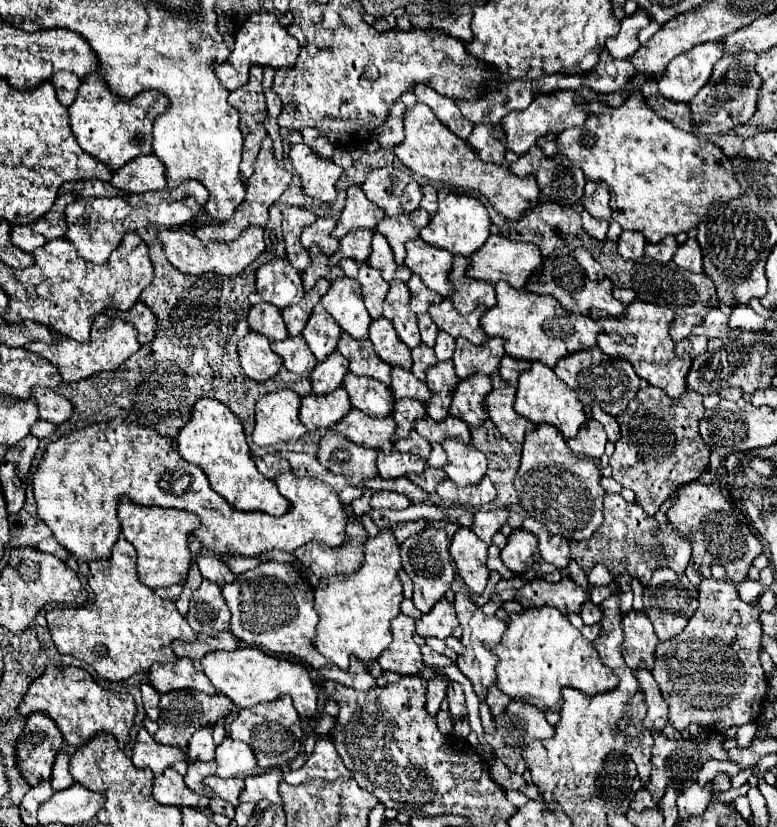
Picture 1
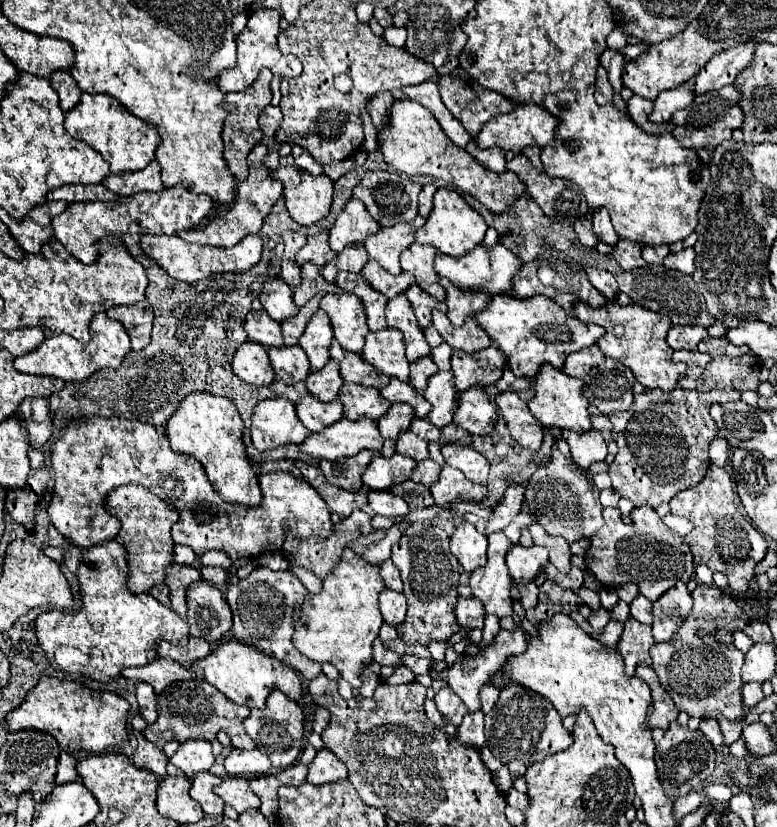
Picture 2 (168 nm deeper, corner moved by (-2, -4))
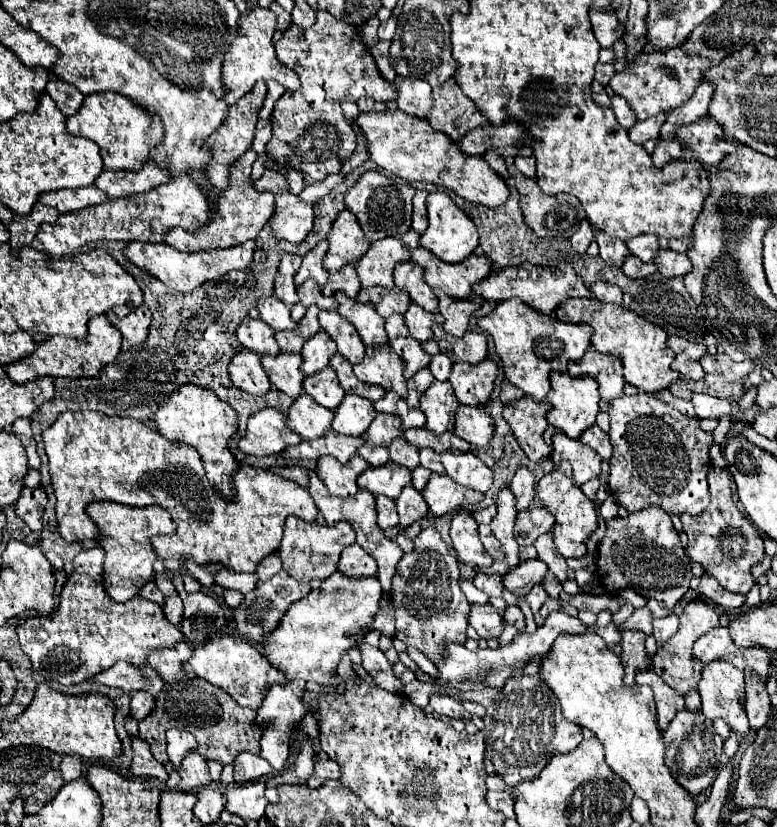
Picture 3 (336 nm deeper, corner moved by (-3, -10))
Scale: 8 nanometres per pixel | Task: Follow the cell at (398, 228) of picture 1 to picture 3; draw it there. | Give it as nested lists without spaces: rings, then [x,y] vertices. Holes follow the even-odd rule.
[[[409,230],[403,238],[383,238],[367,250],[367,254],[357,262],[357,274],[361,288],[381,286],[391,290],[393,284],[393,268],[399,262],[407,262],[411,250],[419,246],[419,234]]]

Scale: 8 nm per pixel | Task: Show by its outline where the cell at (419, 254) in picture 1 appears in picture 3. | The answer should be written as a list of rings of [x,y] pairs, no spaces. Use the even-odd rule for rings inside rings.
[[[403,262],[399,266],[395,266],[395,286],[403,292],[409,294],[409,298],[419,304],[423,310],[427,312],[437,312],[437,296],[431,290],[431,286],[427,286],[425,278],[423,278],[423,268],[415,266],[413,262]]]

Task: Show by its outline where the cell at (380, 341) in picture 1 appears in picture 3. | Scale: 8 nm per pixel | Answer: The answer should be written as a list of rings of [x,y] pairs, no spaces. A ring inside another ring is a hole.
[[[379,346],[379,350],[367,350],[365,358],[353,366],[353,372],[365,384],[375,384],[383,390],[397,392],[401,398],[407,398],[403,362],[399,362],[399,358],[391,354],[389,346]]]

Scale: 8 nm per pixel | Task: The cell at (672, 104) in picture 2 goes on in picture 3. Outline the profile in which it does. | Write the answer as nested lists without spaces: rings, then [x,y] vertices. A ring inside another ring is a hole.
[[[659,114],[657,118],[649,118],[649,120],[643,120],[643,122],[635,122],[635,126],[631,126],[627,132],[629,132],[629,138],[635,142],[635,144],[643,144],[647,140],[657,140],[659,136],[659,128],[663,126],[663,118],[667,114]]]

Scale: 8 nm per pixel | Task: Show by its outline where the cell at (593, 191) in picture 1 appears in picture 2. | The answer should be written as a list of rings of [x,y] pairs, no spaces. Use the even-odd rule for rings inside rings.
[[[598,208],[592,212],[592,224],[594,224],[594,232],[598,234],[598,238],[606,244],[616,244],[620,240],[620,236],[616,234],[614,226],[612,226],[612,220],[610,220],[610,214],[606,208]]]

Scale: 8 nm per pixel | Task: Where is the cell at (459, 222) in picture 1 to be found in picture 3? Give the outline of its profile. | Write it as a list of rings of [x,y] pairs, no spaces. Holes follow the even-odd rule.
[[[433,192],[427,196],[427,220],[429,226],[421,236],[419,244],[431,250],[435,256],[439,256],[443,262],[463,262],[477,248],[479,236],[473,220],[461,208],[457,208],[455,202],[445,192]]]

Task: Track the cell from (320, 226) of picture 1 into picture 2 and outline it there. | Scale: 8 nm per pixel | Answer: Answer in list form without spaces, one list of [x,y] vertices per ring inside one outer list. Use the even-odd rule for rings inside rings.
[[[322,230],[320,234],[308,236],[306,246],[296,254],[296,264],[302,266],[304,262],[312,262],[318,268],[322,268],[324,264],[328,264],[334,258],[336,258],[336,254],[328,246],[328,230]]]

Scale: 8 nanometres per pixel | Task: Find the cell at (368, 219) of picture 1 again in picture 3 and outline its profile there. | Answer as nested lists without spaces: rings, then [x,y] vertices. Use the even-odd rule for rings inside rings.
[[[349,210],[339,212],[327,240],[329,250],[323,266],[331,272],[341,270],[349,262],[359,262],[359,258],[369,250],[369,242],[363,238],[363,230],[359,230],[355,216]]]

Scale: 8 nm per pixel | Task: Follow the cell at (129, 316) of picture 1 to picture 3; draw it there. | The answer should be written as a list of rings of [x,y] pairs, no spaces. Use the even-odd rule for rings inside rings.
[[[141,304],[137,310],[133,310],[131,314],[119,318],[115,316],[115,312],[105,312],[105,316],[109,318],[109,322],[121,332],[123,342],[121,342],[121,350],[129,350],[131,344],[139,344],[147,338],[147,330],[151,324],[151,310],[147,308],[147,304]]]

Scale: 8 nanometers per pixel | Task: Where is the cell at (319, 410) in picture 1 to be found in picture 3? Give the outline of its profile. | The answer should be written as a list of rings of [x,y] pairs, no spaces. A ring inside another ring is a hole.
[[[301,394],[287,412],[287,428],[305,440],[313,440],[331,428],[331,418],[333,412],[327,412],[307,394]]]

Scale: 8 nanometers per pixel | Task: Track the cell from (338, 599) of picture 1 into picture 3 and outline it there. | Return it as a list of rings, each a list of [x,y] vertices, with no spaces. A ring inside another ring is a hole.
[[[335,572],[321,582],[321,588],[311,590],[307,598],[291,604],[285,616],[279,620],[277,628],[263,638],[261,652],[287,678],[315,682],[319,686],[335,686],[335,670],[341,656],[357,646],[357,634],[365,632],[365,626],[373,622],[373,616],[379,610],[381,586],[377,578],[353,580],[345,574]]]

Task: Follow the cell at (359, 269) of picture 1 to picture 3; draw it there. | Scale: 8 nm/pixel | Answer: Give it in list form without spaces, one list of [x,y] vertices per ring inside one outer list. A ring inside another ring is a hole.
[[[335,294],[339,308],[337,312],[355,326],[361,342],[365,346],[383,346],[387,344],[387,332],[383,328],[385,320],[375,314],[373,306],[363,306],[355,298],[343,298],[343,294]]]

